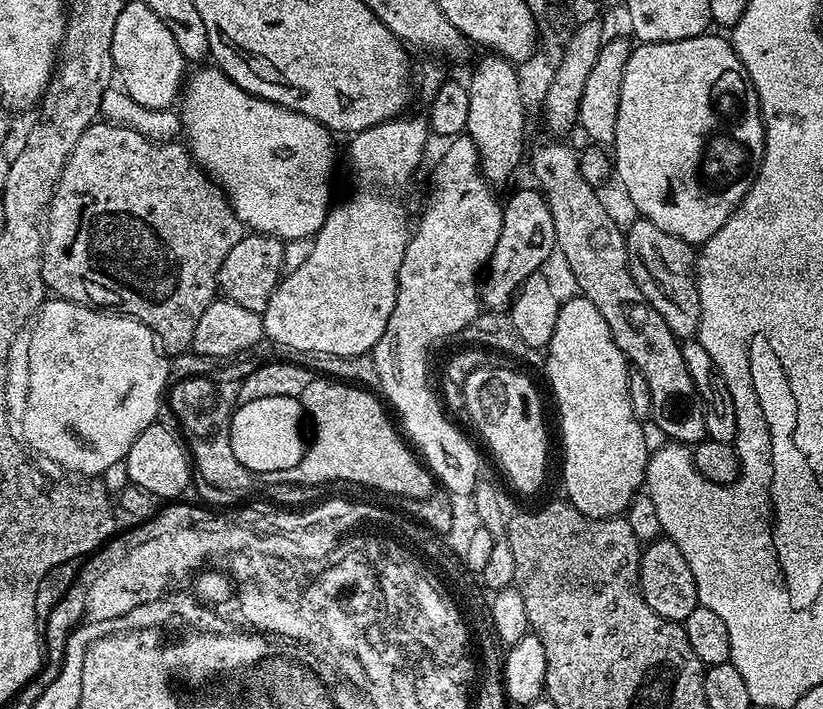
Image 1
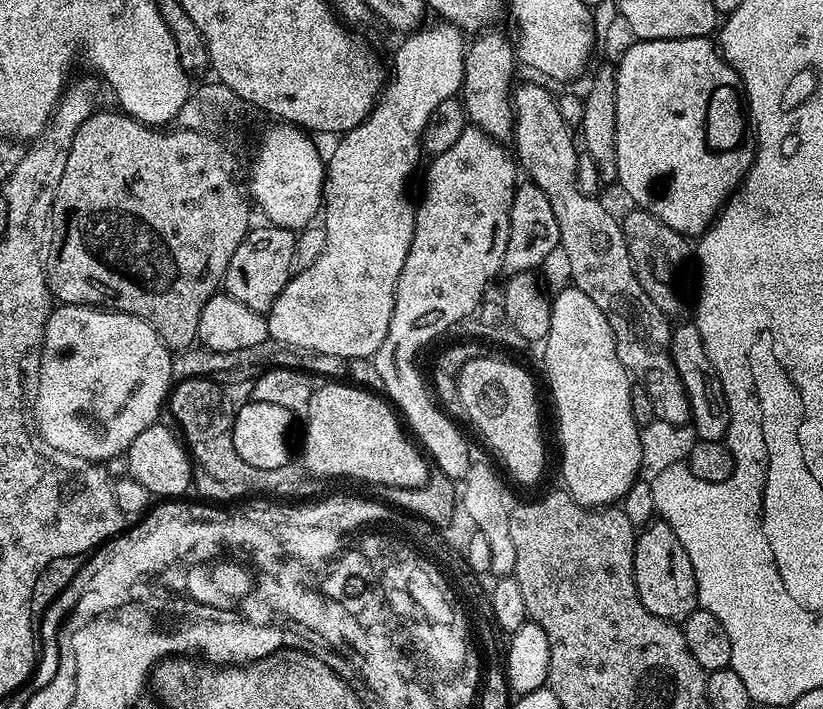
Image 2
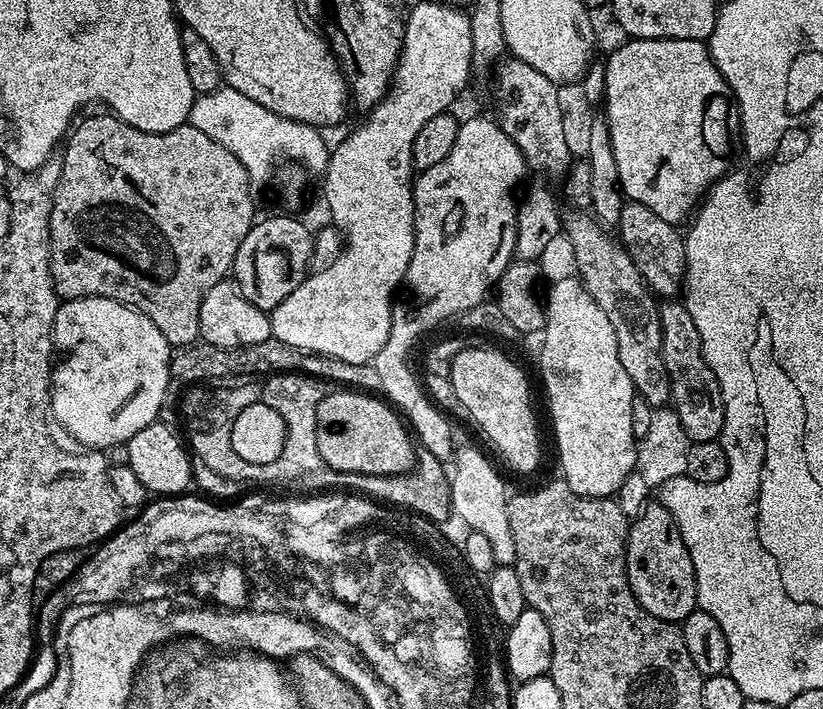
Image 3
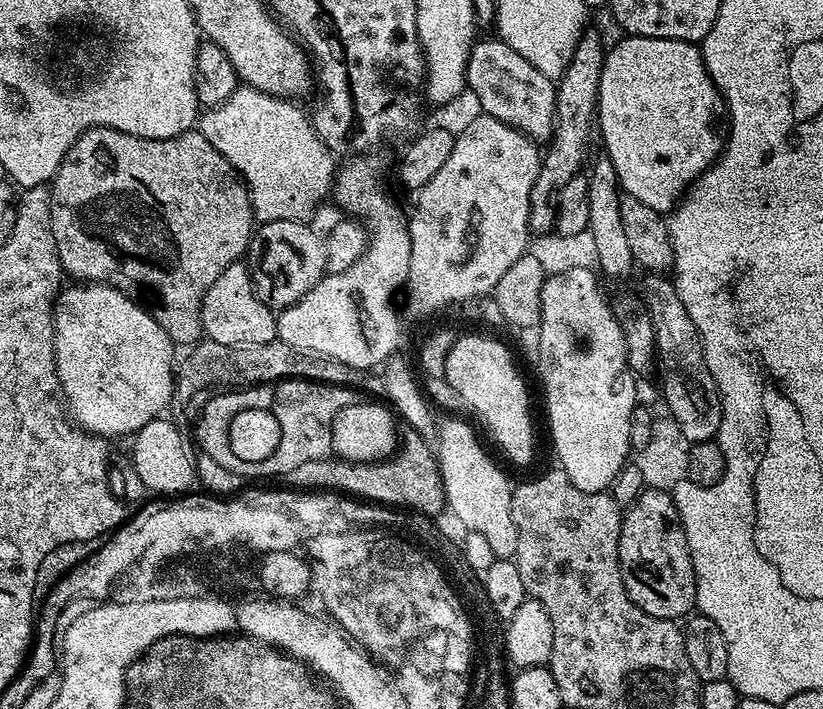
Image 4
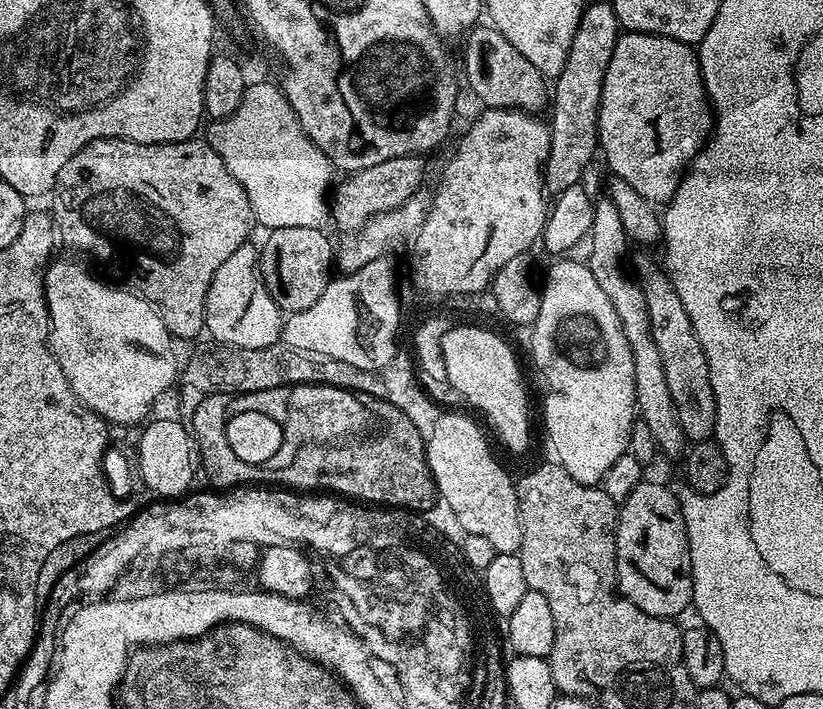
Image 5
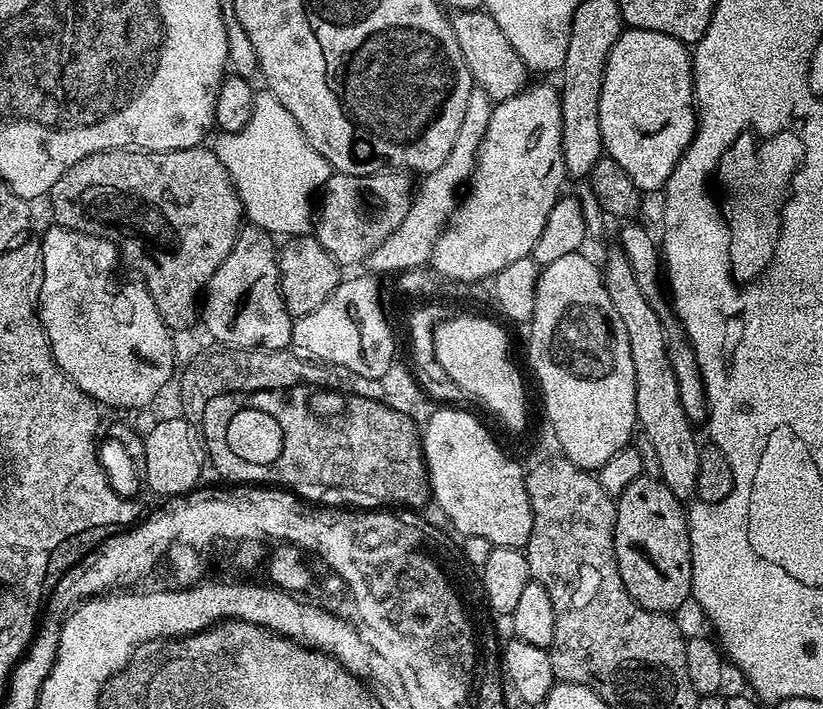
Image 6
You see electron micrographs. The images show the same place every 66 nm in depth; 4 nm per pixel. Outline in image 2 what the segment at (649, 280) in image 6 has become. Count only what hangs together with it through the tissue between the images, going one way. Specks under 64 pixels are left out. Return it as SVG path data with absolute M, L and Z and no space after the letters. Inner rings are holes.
M695 322L677 323L670 338L670 355L678 370L678 378L682 378L682 386L686 386L686 394L690 398L692 418L690 427L702 440L724 440L732 415L728 409L728 399L724 393L722 382L718 378L718 370L714 370L714 362L710 362L710 354L702 342L702 334Z

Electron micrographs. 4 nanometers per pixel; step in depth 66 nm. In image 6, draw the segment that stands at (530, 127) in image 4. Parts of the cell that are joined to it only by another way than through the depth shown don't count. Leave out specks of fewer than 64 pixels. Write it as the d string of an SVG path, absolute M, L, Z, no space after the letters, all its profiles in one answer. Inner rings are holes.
M487 10L453 11L450 19L454 38L458 38L458 47L462 50L462 58L466 58L466 66L470 70L475 87L486 90L486 94L493 102L510 98L524 89L530 80L530 70L522 62L518 50L510 46L506 34L502 34L498 22L494 22L494 18Z

